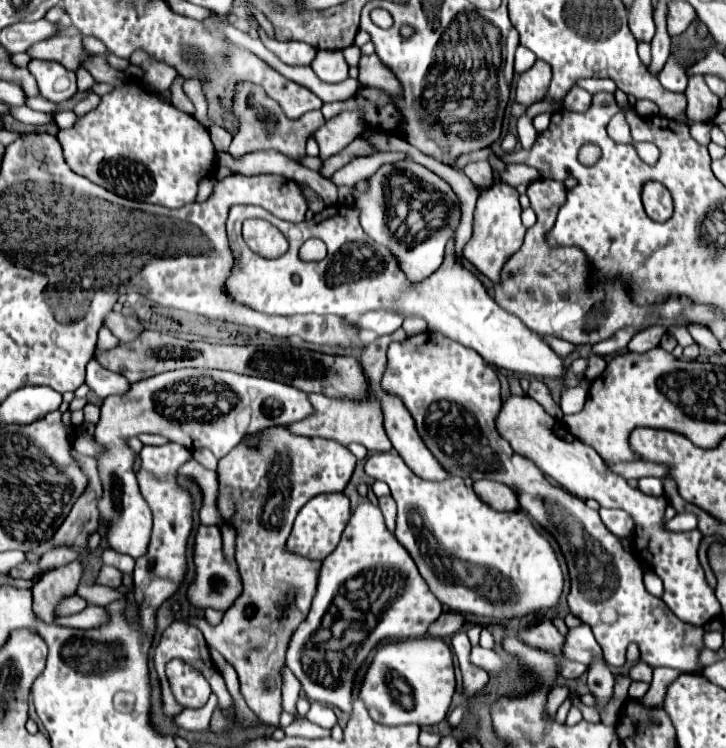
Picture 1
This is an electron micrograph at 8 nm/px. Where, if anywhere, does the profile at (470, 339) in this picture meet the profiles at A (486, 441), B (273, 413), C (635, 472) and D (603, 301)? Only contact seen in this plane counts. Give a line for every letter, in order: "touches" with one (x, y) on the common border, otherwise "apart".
A: touches (464, 346)
B: apart
C: apart
D: touches (516, 317)

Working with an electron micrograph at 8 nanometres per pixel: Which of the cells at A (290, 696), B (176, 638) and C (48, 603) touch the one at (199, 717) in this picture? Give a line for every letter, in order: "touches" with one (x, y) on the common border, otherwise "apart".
A: apart
B: touches (217, 698)
C: apart

